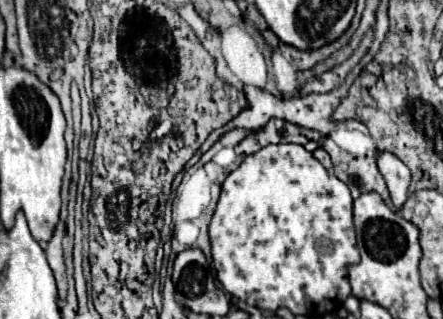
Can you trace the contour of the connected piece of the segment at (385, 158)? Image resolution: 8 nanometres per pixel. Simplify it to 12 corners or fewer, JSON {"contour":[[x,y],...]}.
{"contour":[[388,151],[376,165],[396,209],[408,199],[410,169]]}

